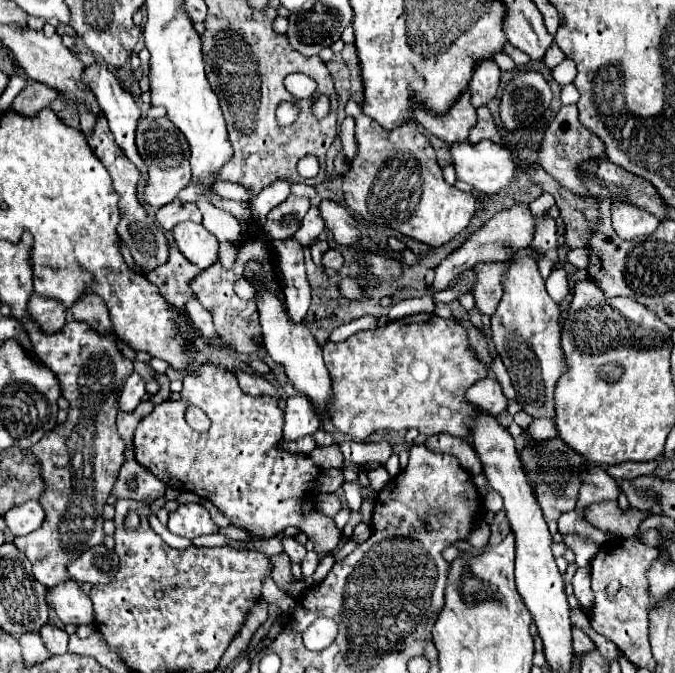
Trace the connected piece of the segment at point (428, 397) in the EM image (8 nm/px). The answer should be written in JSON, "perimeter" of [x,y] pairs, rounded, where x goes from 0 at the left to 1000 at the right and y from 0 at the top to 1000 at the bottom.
{"perimeter":[[[613,467],[569,487],[533,490],[501,511],[486,508],[477,520],[492,559],[492,627],[501,642],[542,654],[557,639],[619,636],[625,648],[667,645],[696,657],[705,612],[684,597],[684,582],[720,559],[720,544],[693,517],[690,490],[679,475]]]}

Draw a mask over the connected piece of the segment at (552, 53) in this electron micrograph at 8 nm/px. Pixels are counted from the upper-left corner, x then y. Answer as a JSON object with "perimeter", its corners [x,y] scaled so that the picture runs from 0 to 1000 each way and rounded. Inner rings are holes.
{"perimeter":[[[819,61],[815,71],[809,76],[806,92],[815,103],[819,103],[825,95],[839,86],[837,80],[827,71],[824,62]]]}

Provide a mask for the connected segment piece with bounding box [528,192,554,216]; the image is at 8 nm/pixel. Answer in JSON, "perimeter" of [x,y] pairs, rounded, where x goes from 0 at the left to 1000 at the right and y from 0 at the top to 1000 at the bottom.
{"perimeter":[[[806,285],[806,288],[800,288],[794,297],[788,297],[782,306],[785,306],[785,312],[791,312],[791,318],[806,321],[806,315],[809,315],[818,303],[821,303],[821,294]]]}

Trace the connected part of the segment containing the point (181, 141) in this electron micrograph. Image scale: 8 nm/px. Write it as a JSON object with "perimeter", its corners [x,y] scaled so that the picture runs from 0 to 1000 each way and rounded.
{"perimeter":[[[213,175],[207,178],[201,193],[201,217],[219,250],[219,267],[213,276],[213,300],[228,309],[237,309],[255,300],[264,291],[264,285],[273,276],[279,276],[279,267],[284,262],[281,241],[279,241],[281,223],[276,217],[276,205],[270,205],[270,196],[249,175],[234,175],[234,178]]]}

